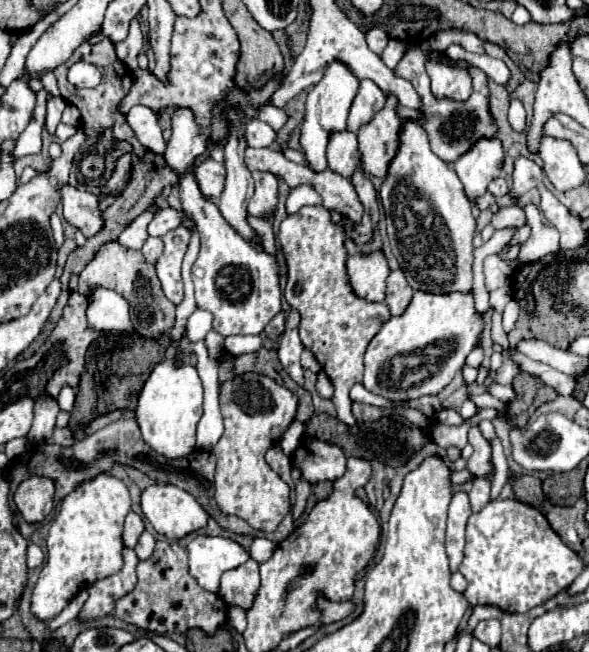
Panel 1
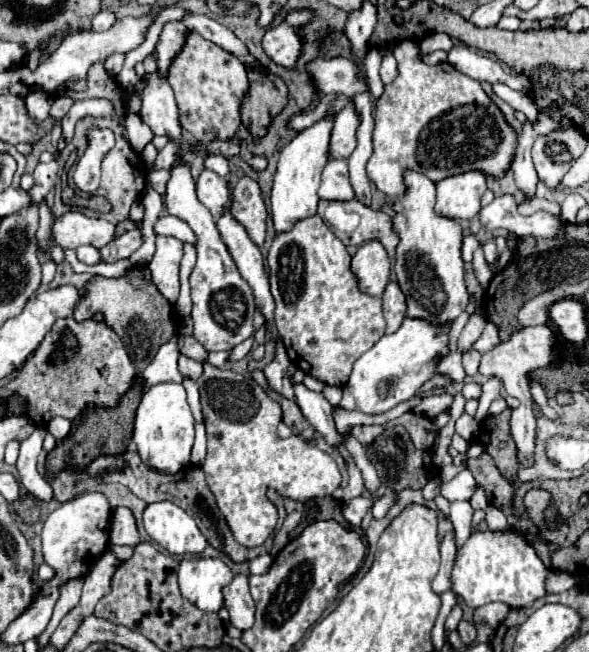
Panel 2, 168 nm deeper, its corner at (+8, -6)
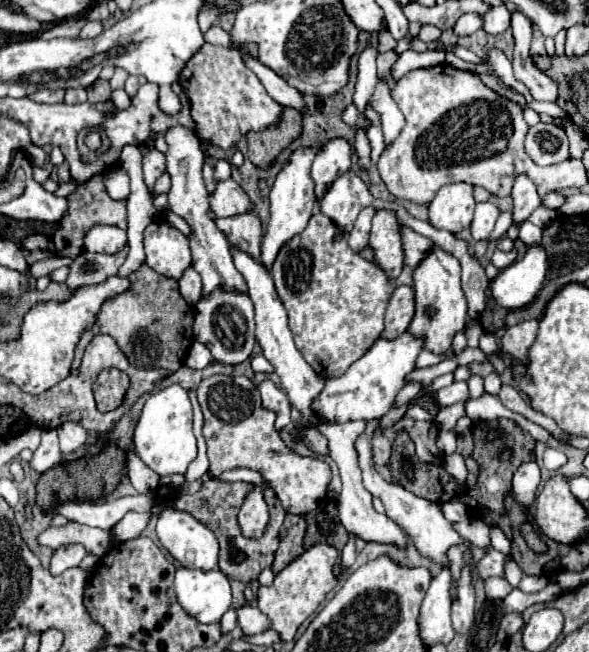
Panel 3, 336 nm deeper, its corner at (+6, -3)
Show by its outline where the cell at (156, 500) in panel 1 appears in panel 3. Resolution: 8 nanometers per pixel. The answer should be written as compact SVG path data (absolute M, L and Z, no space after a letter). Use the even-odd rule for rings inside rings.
M164 509L158 517L158 525L156 525L156 533L158 539L162 543L164 549L168 549L168 553L182 565L188 569L202 569L202 571L210 571L218 567L218 539L216 535L202 525L198 519L194 519L190 513L186 511L178 511L178 509Z

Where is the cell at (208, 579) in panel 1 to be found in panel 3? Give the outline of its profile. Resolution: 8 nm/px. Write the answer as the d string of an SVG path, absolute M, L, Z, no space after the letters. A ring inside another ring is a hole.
M180 567L176 571L174 591L182 609L200 623L220 623L232 603L230 583L218 569L204 573Z

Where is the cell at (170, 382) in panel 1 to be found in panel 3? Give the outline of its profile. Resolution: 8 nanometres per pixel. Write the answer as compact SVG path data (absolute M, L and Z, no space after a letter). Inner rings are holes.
M180 385L164 387L152 393L134 427L136 455L158 475L184 475L196 459L196 437L192 433L192 403Z

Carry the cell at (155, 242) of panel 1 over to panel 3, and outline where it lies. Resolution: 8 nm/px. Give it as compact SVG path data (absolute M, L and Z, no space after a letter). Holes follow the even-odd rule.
M150 149L144 155L144 181L148 189L154 187L154 181L160 177L160 173L166 171L166 159L158 149Z

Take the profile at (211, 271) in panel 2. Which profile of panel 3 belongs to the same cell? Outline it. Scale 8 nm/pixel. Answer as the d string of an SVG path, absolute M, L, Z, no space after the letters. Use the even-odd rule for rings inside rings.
M216 289L210 297L200 299L196 305L194 337L204 343L214 361L220 365L238 365L246 361L254 349L254 305L246 293Z

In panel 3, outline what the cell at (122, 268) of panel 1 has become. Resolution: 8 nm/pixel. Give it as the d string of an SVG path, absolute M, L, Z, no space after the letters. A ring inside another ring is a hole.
M146 263L136 273L130 275L130 281L132 281L132 289L106 301L102 305L102 311L98 313L94 327L82 335L76 347L72 373L78 373L82 353L86 345L92 341L92 337L98 333L106 333L114 337L114 341L118 343L118 347L134 367L148 367L148 361L150 361L150 369L178 371L182 367L184 355L188 347L194 343L192 339L194 333L190 323L194 321L194 317L190 317L192 309L178 291L178 281L154 273L154 269L150 269ZM172 337L174 337L174 345L172 345Z

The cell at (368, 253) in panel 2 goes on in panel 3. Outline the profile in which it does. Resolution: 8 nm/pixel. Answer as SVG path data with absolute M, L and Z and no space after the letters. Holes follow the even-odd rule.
M380 209L372 219L370 247L374 249L376 263L384 269L390 281L394 281L404 267L400 227L396 213L390 209Z

